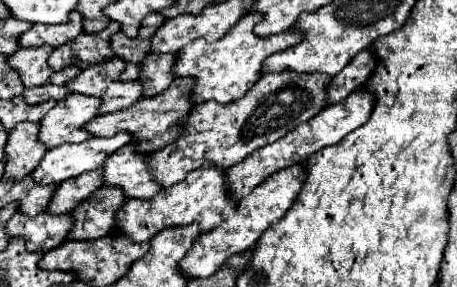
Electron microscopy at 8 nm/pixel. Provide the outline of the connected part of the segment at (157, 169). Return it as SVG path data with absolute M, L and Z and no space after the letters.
M282 70L278 74L264 74L246 96L236 102L218 104L210 100L196 104L186 120L184 134L176 142L150 154L150 172L164 188L168 188L182 182L188 172L200 168L202 158L214 160L224 170L230 168L326 108L326 86L330 86L330 82L332 78L328 74L298 74Z

